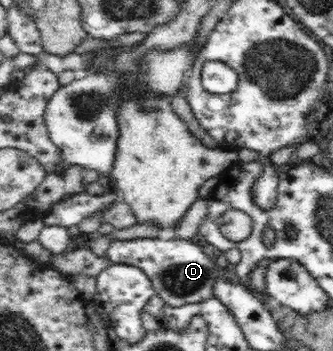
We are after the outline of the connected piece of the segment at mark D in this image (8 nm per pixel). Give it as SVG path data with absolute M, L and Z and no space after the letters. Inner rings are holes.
M134 238L133 240L117 240L110 242L106 255L115 264L126 264L139 267L151 278L156 295L169 306L185 306L204 302L213 298L215 286L223 276L230 276L230 268L222 261L211 258L205 253L203 245L189 239L173 238Z

